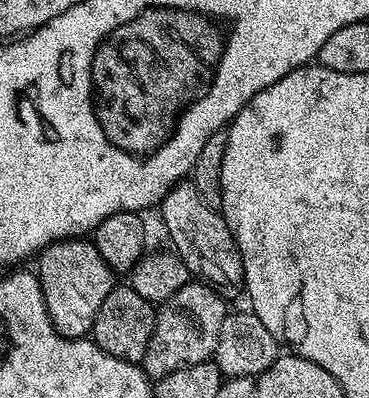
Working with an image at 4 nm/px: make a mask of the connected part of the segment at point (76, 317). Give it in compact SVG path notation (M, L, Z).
M87 238L59 240L38 253L38 260L39 285L53 326L71 340L84 339L97 318L97 310L101 310L101 302L105 302L111 289L116 287L116 273L111 271L105 258L101 258L97 246Z

